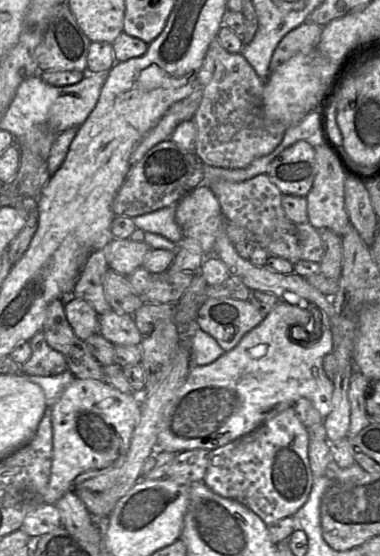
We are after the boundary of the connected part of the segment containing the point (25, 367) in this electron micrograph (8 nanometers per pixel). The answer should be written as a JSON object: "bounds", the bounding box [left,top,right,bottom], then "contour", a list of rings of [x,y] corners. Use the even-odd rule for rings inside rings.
{"bounds":[21,331,68,376],"contour":[[[43,331],[37,332],[30,340],[32,353],[21,365],[21,372],[26,375],[54,376],[68,370],[65,357],[53,349],[46,341]]]}

